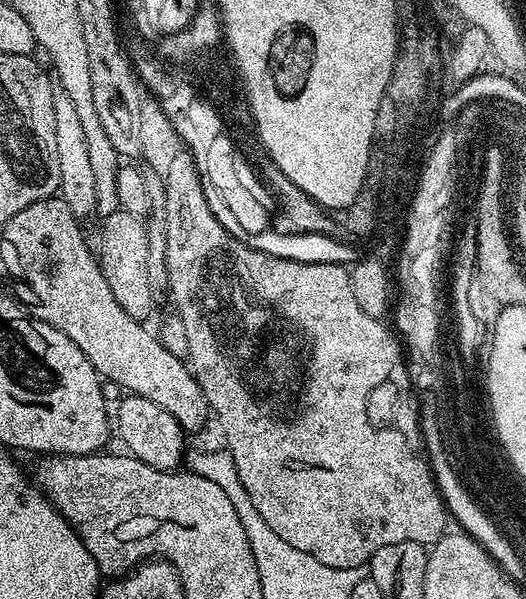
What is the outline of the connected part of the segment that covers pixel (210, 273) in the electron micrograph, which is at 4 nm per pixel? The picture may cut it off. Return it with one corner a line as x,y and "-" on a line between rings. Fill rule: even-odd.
178,139
175,146
170,147
169,160
171,164
169,174
161,174
163,177
163,185
165,186
165,214
167,215
167,286
169,289
169,296
175,299
175,308
177,311
177,318
185,326
185,338
189,338
189,367
195,373
195,381
201,386
201,390
207,399
208,409
219,419
219,428
227,435
227,442
225,448
231,452
233,462
236,463
237,475
241,478
241,485
245,486
245,491
248,494
249,501
257,508
258,513
265,520
266,525
270,527
282,539
282,541
289,542
292,546
297,546
298,550
303,550
306,554
313,555
318,561
323,562
327,566
347,568
361,566
371,561
373,554
377,554
377,550
381,550
381,546
393,546
393,542
417,542
424,546
436,544
441,537
446,536
449,531
449,515
445,502
439,493
438,486
435,485
434,474
431,472
431,466
428,461
416,449
409,446
409,442
405,442
405,438
395,429
394,426
390,428
378,428
369,422
369,414
365,414
365,402
369,398
369,393
381,386
381,382
392,379
395,368
395,363
401,360
401,344
397,339
396,333
386,328
386,323
383,320
375,320
369,314
365,314
365,310
361,310
361,305
357,303
357,298
353,298
353,286
351,285
350,271
342,264
314,264
313,262
297,262
289,258
277,258
273,254
265,254
256,248
250,248
243,241
233,238
233,234
229,234
229,230
225,230
225,226
221,226
221,222
217,222
217,218
213,214
213,210
209,210
209,202
205,198
202,190
202,182
199,180
198,166
195,165
195,158
187,144

